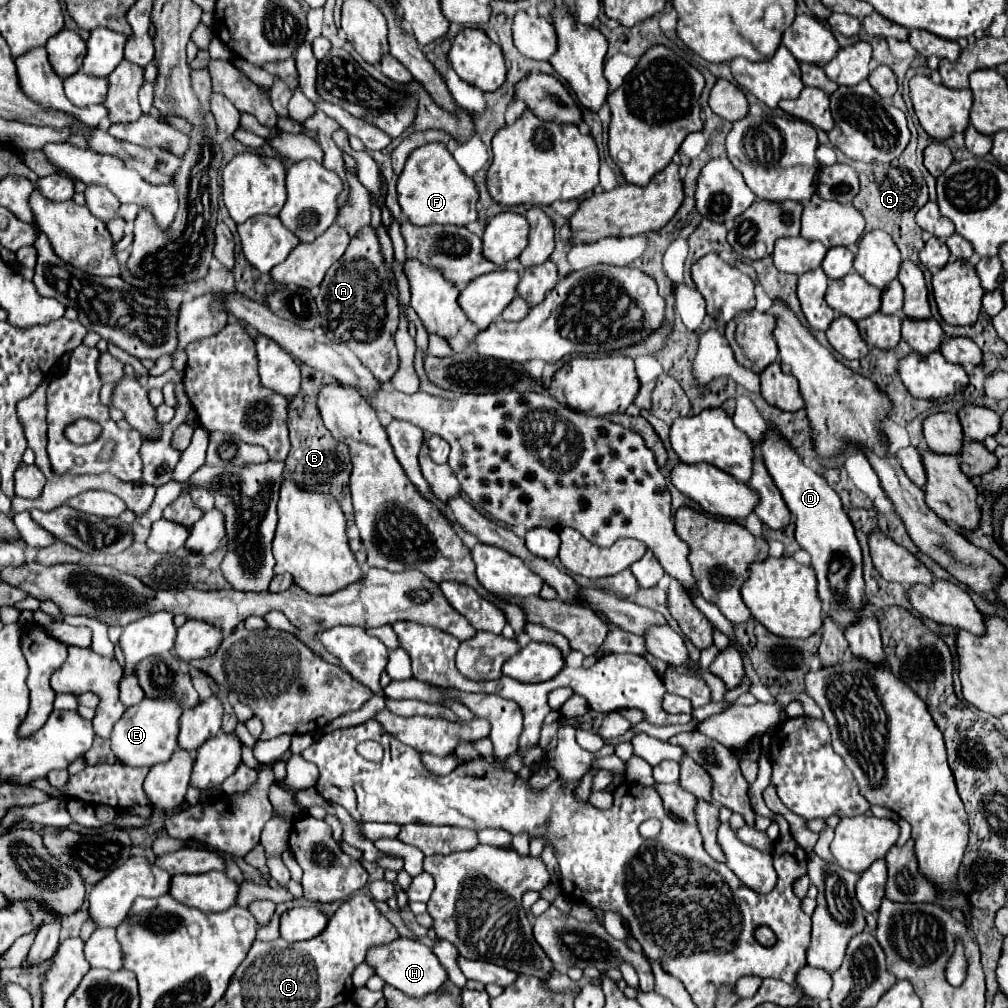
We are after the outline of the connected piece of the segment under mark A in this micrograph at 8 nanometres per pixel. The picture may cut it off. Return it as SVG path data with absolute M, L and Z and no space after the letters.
M364 227L348 245L340 261L336 261L316 295L316 305L320 313L320 325L332 341L348 345L348 349L362 361L372 375L386 383L398 371L398 351L394 345L394 333L400 321L398 301L390 291L388 273L382 265L380 243L372 227Z

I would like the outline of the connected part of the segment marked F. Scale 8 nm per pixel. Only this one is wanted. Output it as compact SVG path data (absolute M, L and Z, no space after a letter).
M428 143L416 149L408 161L404 171L398 177L398 203L402 207L404 217L418 227L424 225L466 225L478 219L476 213L478 191L474 181L462 173L454 157L442 143Z

